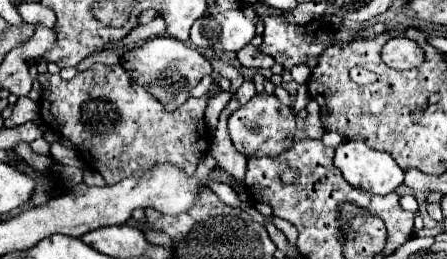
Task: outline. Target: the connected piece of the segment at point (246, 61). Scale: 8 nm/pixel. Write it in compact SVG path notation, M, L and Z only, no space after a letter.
M247 45L243 47L239 53L237 53L237 59L241 61L241 65L245 67L257 67L257 69L265 69L265 67L273 67L275 61L269 57L269 55L263 55L257 51L257 47L253 45Z

